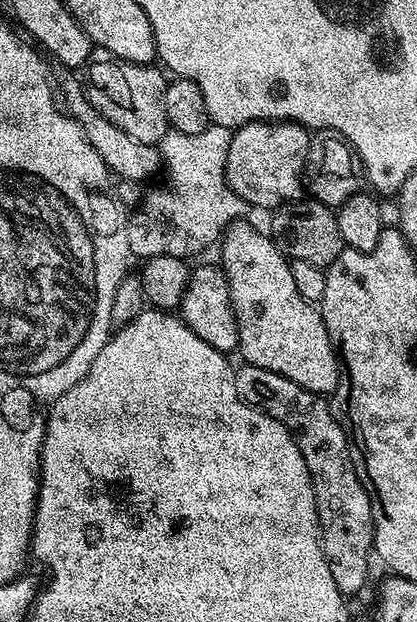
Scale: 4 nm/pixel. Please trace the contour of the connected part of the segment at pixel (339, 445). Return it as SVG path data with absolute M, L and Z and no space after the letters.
M246 363L235 370L234 380L241 398L251 405L260 405L260 410L280 421L296 441L314 486L322 552L328 561L328 569L332 569L332 581L336 581L336 589L340 589L344 597L351 597L365 585L370 575L374 525L370 498L354 468L355 456L350 449L347 428L338 424L341 423L339 416L332 413L323 396L288 381L288 377L280 373L272 373L272 369L260 369Z

